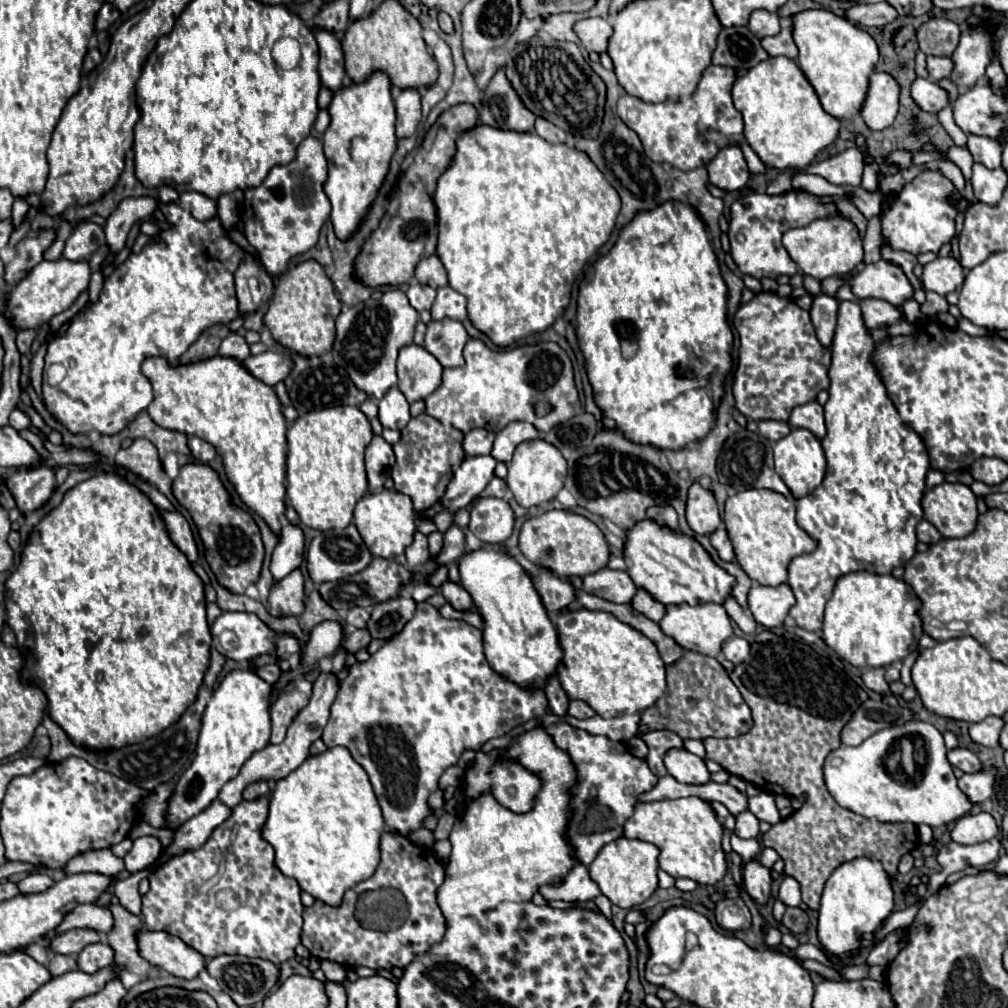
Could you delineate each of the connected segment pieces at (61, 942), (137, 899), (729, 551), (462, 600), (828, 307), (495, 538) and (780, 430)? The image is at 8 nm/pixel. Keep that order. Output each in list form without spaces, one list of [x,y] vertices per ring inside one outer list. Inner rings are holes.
[[[74,928],[64,932],[62,936],[54,936],[48,950],[54,954],[78,954],[84,946],[96,944],[98,940],[100,940],[100,934],[96,930]]]
[[[152,864],[152,866],[144,868],[144,870],[138,870],[138,872],[130,874],[128,878],[116,882],[116,896],[118,896],[120,904],[126,910],[130,910],[132,914],[141,914],[142,912],[142,896],[138,891],[138,882],[142,878],[148,878],[154,868],[156,868],[156,864]]]
[[[724,526],[718,528],[718,530],[714,530],[714,534],[710,534],[710,542],[718,550],[718,554],[720,554],[722,560],[726,560],[726,562],[734,560],[734,548],[732,548],[732,542],[730,542],[728,532],[726,532]]]
[[[448,578],[448,580],[440,586],[440,592],[444,594],[444,598],[446,598],[454,608],[458,608],[458,610],[468,610],[468,608],[472,608],[472,598],[470,598],[470,594],[464,590],[462,584],[452,582],[452,580]]]
[[[816,294],[812,308],[810,308],[810,318],[816,328],[818,340],[824,346],[830,346],[834,328],[836,328],[836,312],[838,312],[838,300],[828,294]]]
[[[480,498],[470,512],[468,530],[484,542],[502,544],[512,536],[514,512],[510,504],[500,498]]]
[[[762,420],[762,422],[758,422],[758,432],[764,438],[776,442],[790,432],[790,426],[786,422],[778,422],[778,420]]]

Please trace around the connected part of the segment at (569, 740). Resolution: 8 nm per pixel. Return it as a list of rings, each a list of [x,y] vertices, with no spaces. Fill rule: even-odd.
[[[566,722],[550,724],[546,726],[546,732],[554,738],[554,744],[570,756],[576,768],[576,784],[570,788],[570,818],[566,840],[572,848],[574,860],[590,864],[604,844],[624,834],[624,824],[630,814],[634,814],[638,794],[650,790],[658,778],[650,772],[646,760],[632,756],[622,742],[614,742],[606,736],[594,736]],[[572,822],[576,822],[574,828],[570,828]]]

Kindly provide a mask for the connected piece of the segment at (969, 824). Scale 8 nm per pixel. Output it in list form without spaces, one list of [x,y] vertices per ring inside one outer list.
[[[966,814],[962,816],[954,830],[952,830],[952,840],[960,842],[960,844],[978,844],[978,842],[986,842],[990,838],[996,838],[996,834],[1000,832],[996,820],[986,814]]]

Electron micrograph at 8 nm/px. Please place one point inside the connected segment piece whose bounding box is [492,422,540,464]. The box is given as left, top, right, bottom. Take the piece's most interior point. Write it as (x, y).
(508, 438)

